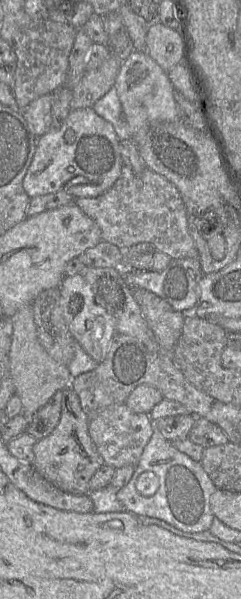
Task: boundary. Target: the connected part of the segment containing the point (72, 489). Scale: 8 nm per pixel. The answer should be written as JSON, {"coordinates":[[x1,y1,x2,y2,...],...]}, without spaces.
{"coordinates":[[70,386,63,392,60,421,49,436,34,444,32,465,60,490,74,495,88,495,89,483,104,462,89,435,89,418,81,408,78,395]]}

